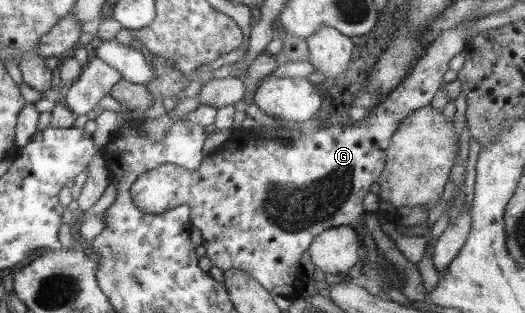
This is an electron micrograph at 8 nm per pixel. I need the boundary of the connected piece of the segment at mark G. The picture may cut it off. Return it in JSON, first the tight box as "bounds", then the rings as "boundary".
{"bounds":[130,16,485,297],"boundary":[[[485,16],[473,17],[469,21],[461,21],[455,29],[450,29],[449,32],[440,34],[438,38],[433,40],[433,43],[427,47],[427,52],[421,55],[414,65],[414,68],[410,71],[410,74],[399,85],[391,91],[391,94],[387,96],[387,99],[381,102],[380,105],[373,108],[369,115],[360,122],[350,122],[345,125],[331,125],[327,129],[321,129],[319,133],[307,134],[303,139],[297,139],[297,141],[287,141],[287,147],[285,147],[285,141],[265,141],[261,137],[255,139],[255,145],[253,145],[253,139],[239,139],[239,161],[237,161],[237,141],[229,143],[225,147],[223,153],[215,153],[213,155],[207,155],[201,160],[201,165],[195,171],[189,171],[188,169],[174,166],[173,164],[166,163],[161,164],[159,167],[146,171],[141,174],[131,186],[130,193],[133,197],[133,204],[140,210],[147,214],[157,214],[159,212],[169,212],[170,209],[178,208],[181,205],[186,205],[190,208],[192,217],[192,227],[197,227],[201,234],[203,234],[203,247],[207,250],[205,256],[209,257],[213,266],[217,266],[223,272],[229,269],[237,269],[245,271],[246,274],[250,274],[253,280],[257,281],[265,290],[270,291],[274,295],[283,297],[297,297],[305,289],[305,285],[309,283],[311,278],[306,275],[303,267],[301,267],[301,256],[305,251],[309,250],[314,238],[320,235],[323,231],[330,229],[331,227],[349,226],[353,224],[353,221],[357,222],[361,220],[361,214],[364,214],[363,201],[365,195],[371,192],[371,185],[378,181],[381,172],[384,170],[386,164],[386,151],[389,144],[392,141],[394,131],[399,127],[400,121],[405,119],[405,116],[409,115],[412,111],[421,109],[429,105],[435,97],[435,94],[445,84],[443,82],[443,75],[449,71],[449,62],[458,53],[465,48],[465,42],[468,42],[468,38],[465,37],[465,30],[473,26],[473,22],[477,22],[479,18]]]}

